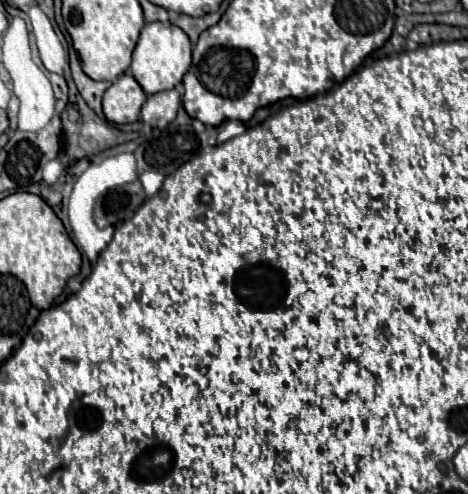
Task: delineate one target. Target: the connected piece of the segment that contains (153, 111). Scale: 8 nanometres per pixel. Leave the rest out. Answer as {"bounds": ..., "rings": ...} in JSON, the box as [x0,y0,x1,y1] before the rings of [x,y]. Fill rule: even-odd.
{"bounds":[141,89,181,129],"rings":[[[177,89],[149,95],[141,109],[141,119],[153,129],[165,129],[169,123],[175,121],[179,105],[181,105],[181,95]]]}

